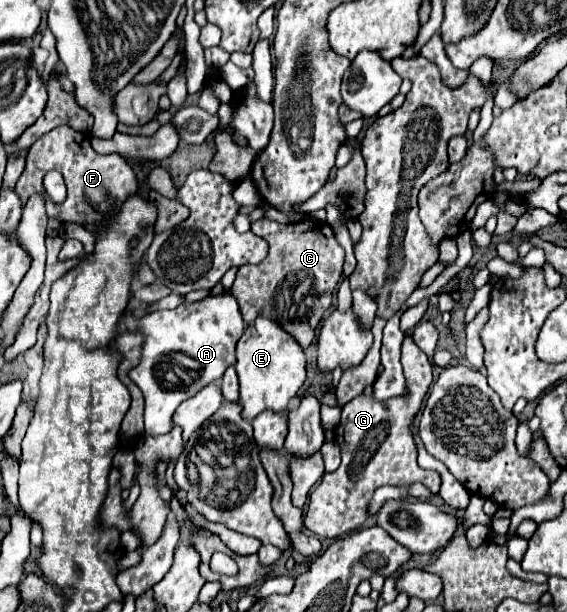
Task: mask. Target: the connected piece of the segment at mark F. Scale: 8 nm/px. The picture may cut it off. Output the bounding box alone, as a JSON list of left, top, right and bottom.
[16,126,138,224]

